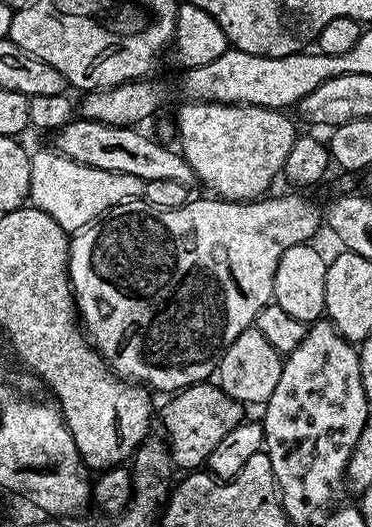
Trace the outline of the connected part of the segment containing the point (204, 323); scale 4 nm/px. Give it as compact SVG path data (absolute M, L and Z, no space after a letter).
M282 194L279 198L263 196L249 202L227 202L217 196L195 197L176 208L160 208L145 200L131 200L116 203L106 213L80 230L73 231L70 238L70 287L74 290L74 304L80 315L81 325L99 354L106 359L109 369L126 380L137 380L147 387L177 392L193 383L196 375L192 371L205 362L213 363L226 347L240 336L240 332L255 325L260 311L271 305L274 297L274 277L280 264L280 256L288 248L309 243L310 238L324 222L324 214L310 198L298 194Z

